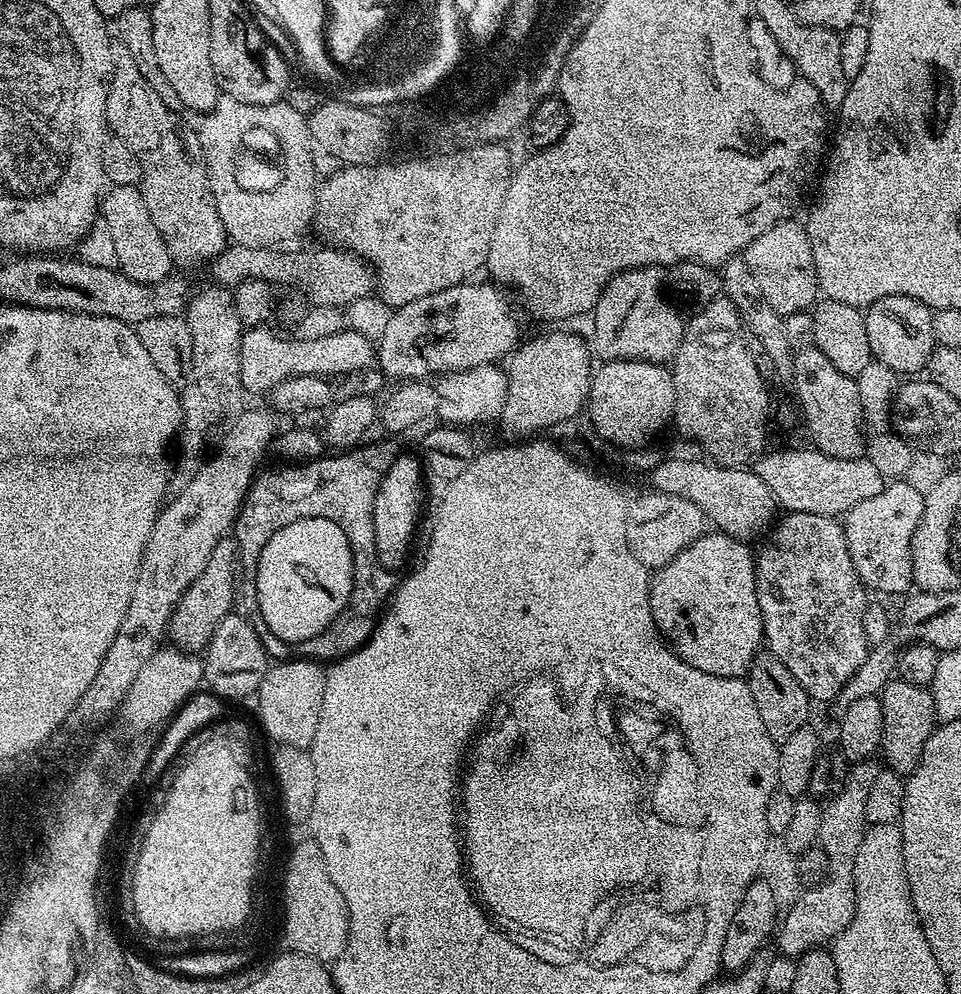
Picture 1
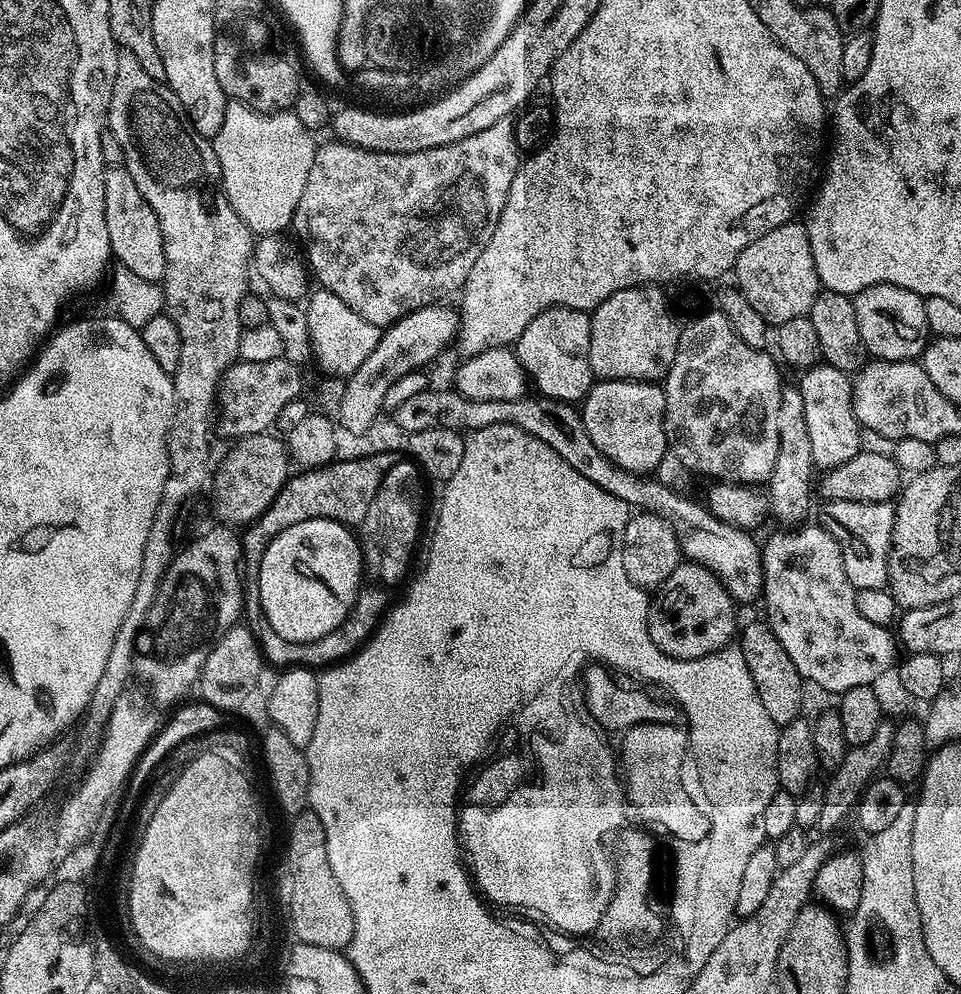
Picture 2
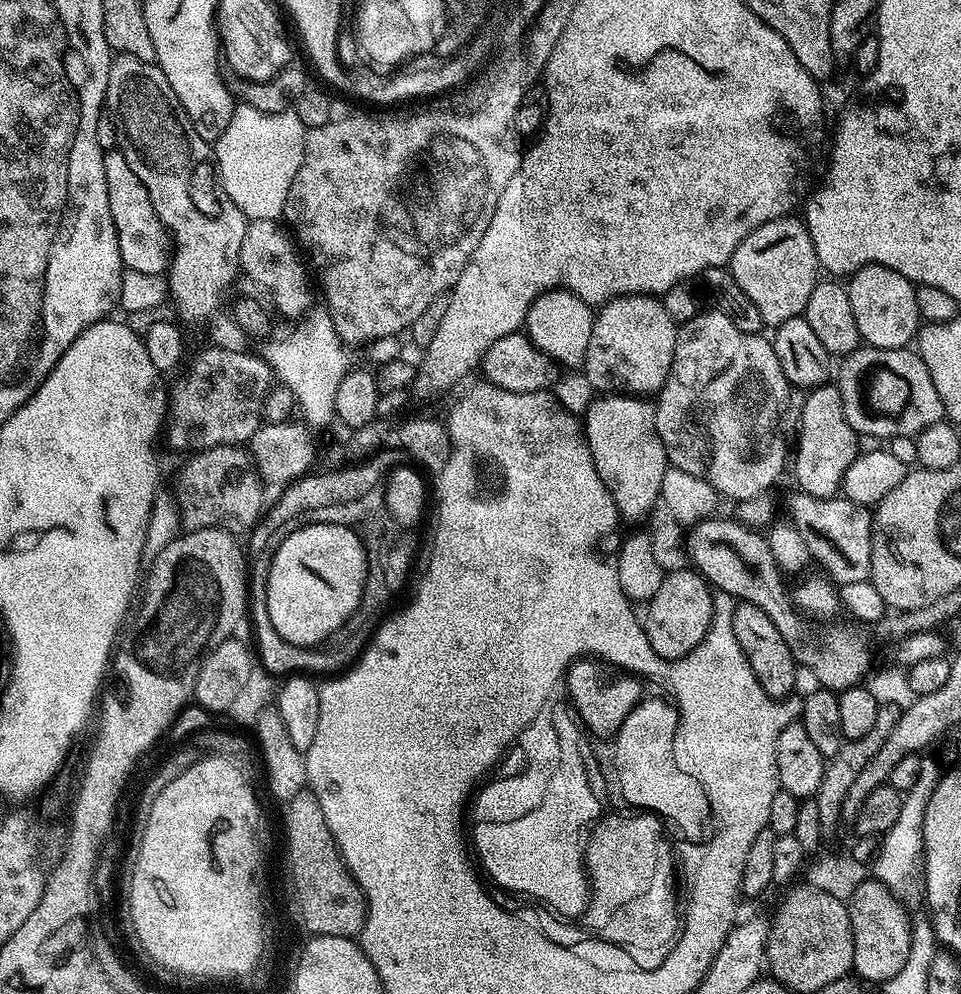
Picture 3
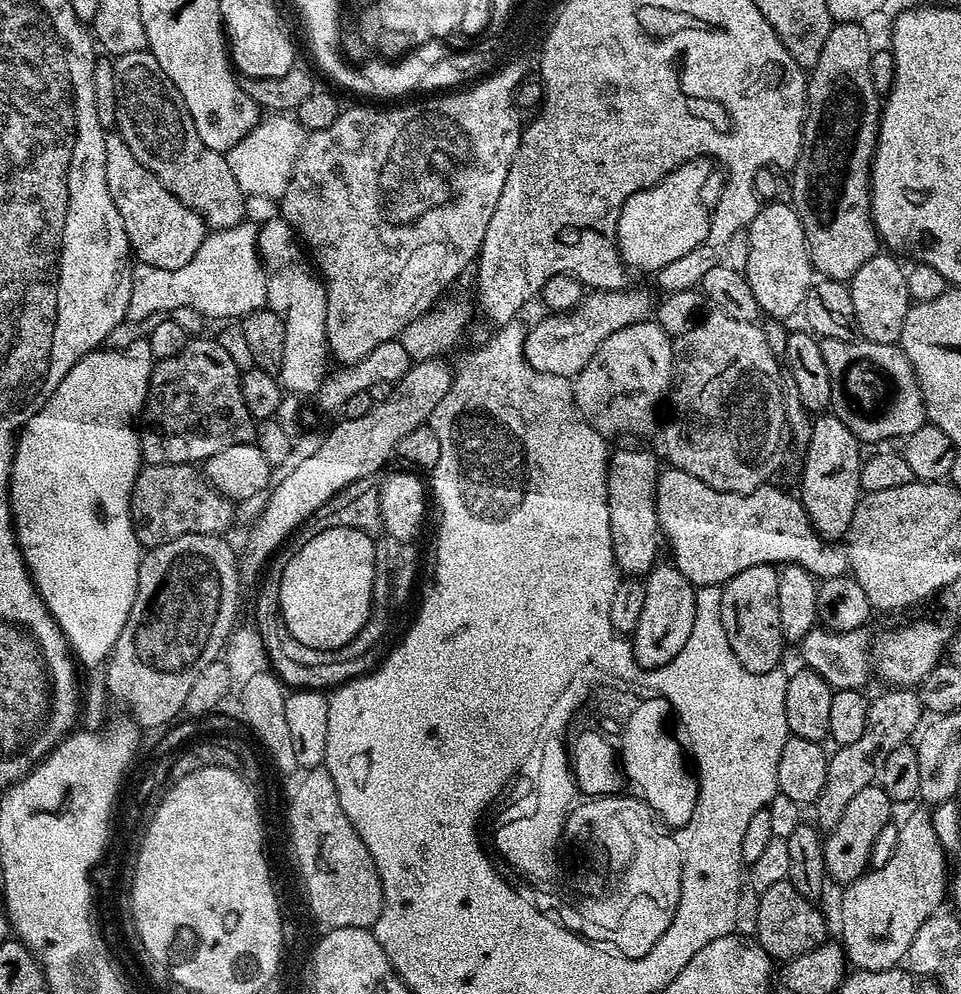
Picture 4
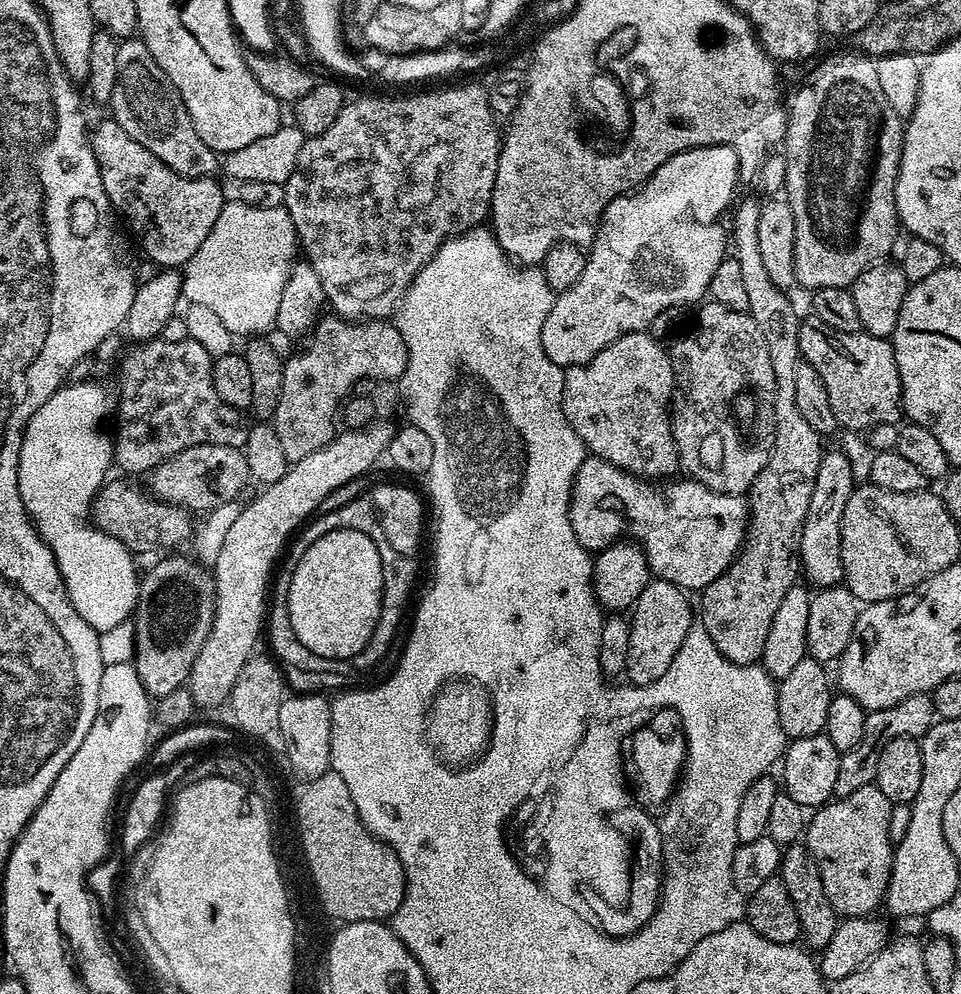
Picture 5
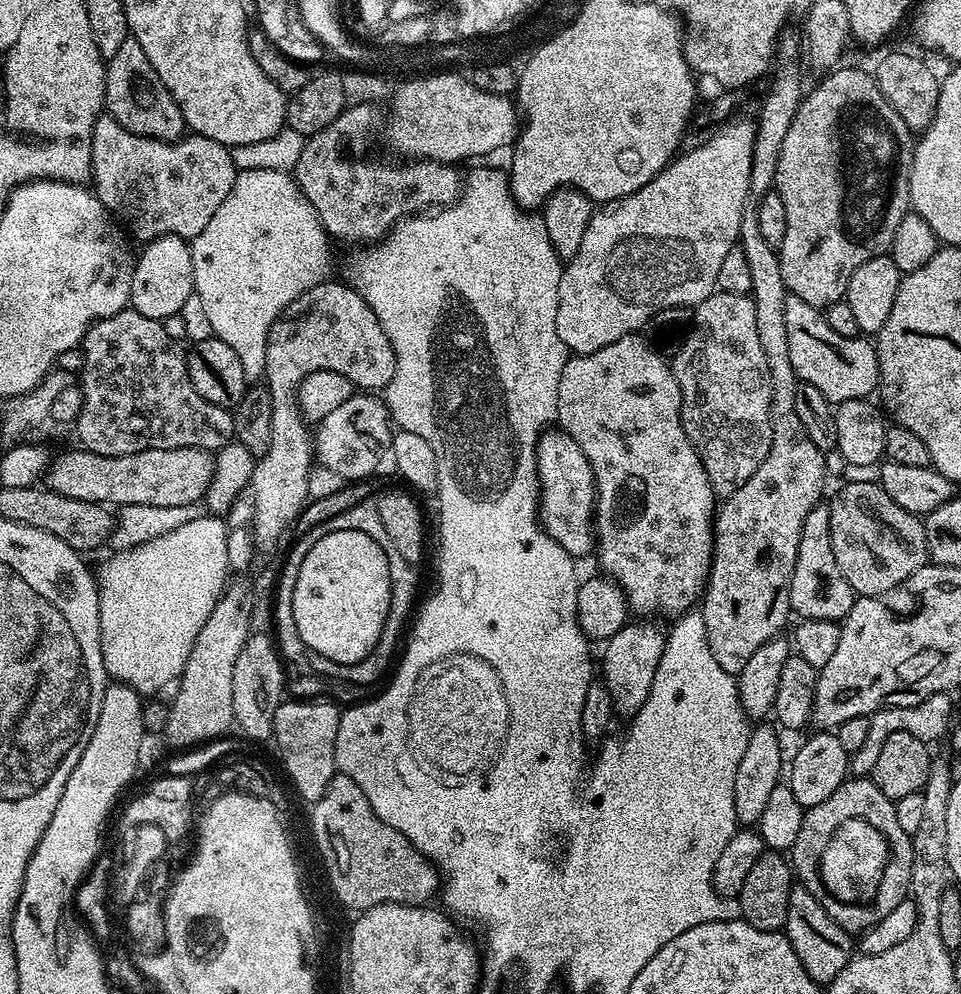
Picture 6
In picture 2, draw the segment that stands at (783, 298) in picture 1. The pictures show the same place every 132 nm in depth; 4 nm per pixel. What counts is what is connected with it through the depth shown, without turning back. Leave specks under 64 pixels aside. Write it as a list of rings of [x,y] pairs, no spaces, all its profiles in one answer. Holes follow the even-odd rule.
[[[800,222],[783,224],[770,230],[770,234],[762,234],[762,238],[754,238],[754,242],[738,254],[735,276],[735,287],[746,294],[750,306],[754,306],[769,326],[779,326],[782,322],[790,322],[790,318],[807,316],[814,306],[814,298],[822,291],[808,231]]]

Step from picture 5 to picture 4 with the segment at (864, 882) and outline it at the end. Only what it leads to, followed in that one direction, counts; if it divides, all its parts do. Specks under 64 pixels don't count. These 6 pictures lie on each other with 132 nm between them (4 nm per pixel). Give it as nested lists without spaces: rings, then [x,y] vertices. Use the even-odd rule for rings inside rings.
[[[879,786],[862,790],[846,805],[842,818],[838,818],[838,826],[831,828],[823,837],[825,870],[833,881],[841,886],[847,886],[869,871],[873,863],[872,847],[879,842],[880,835],[882,837],[885,835],[893,819],[892,811],[894,805],[891,798]]]

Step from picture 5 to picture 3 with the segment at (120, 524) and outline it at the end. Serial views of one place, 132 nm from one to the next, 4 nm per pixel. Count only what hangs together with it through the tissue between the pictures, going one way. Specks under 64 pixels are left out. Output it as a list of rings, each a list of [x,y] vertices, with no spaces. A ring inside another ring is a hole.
[[[223,444],[217,448],[205,448],[187,458],[184,469],[176,476],[174,494],[181,525],[189,532],[220,528],[233,534],[251,533],[265,511],[266,503],[265,485],[254,471],[249,453],[243,447]]]

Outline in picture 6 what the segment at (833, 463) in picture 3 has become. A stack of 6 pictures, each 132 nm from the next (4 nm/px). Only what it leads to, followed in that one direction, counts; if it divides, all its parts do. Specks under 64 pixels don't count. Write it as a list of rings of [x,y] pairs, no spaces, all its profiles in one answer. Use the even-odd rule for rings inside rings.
[[[821,502],[806,514],[806,526],[802,526],[802,538],[798,542],[798,558],[794,562],[794,574],[788,583],[788,601],[792,612],[800,620],[843,621],[850,614],[858,599],[855,590],[846,582],[838,562],[834,562],[834,546],[830,546],[830,510]]]

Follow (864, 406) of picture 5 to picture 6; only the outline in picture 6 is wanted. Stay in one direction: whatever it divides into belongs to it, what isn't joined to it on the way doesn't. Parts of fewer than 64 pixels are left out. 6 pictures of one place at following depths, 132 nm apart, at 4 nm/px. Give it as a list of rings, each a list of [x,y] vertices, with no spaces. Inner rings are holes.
[[[789,294],[786,302],[786,339],[790,345],[790,366],[794,366],[797,381],[822,390],[824,397],[837,406],[850,399],[865,399],[877,391],[880,367],[876,357],[876,345],[863,335],[842,338],[830,330],[823,311],[802,298]]]

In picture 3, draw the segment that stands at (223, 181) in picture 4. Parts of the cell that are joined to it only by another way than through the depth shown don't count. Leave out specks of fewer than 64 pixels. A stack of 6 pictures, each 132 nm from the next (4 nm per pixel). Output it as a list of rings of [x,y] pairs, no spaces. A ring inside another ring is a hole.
[[[117,55],[110,66],[110,78],[104,91],[104,98],[107,111],[116,124],[118,150],[126,158],[130,170],[138,174],[142,186],[146,186],[154,210],[174,241],[170,271],[166,276],[171,299],[173,296],[177,306],[184,312],[215,313],[221,307],[220,295],[241,271],[239,250],[242,249],[242,238],[249,221],[242,214],[242,210],[237,208],[220,212],[217,216],[207,216],[200,209],[199,202],[192,200],[192,175],[199,170],[200,163],[207,156],[209,159],[209,141],[203,140],[198,130],[194,130],[192,120],[186,114],[182,102],[178,102],[178,94],[170,90],[166,74],[162,74],[162,70],[154,62],[142,62],[142,58]]]

